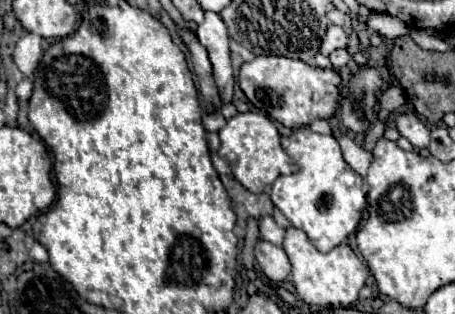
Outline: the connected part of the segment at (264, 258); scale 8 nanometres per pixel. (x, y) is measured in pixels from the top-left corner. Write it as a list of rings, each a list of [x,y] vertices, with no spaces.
[[[261,240],[255,246],[255,258],[257,258],[263,274],[273,282],[283,282],[291,274],[291,262],[281,246]]]

